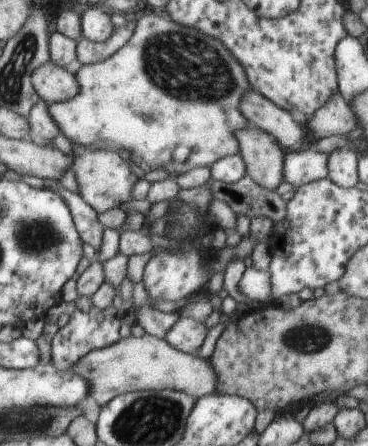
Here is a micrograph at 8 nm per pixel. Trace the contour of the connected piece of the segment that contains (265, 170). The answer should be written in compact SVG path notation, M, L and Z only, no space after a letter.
M257 128L239 129L233 135L239 143L246 175L257 185L274 192L283 183L283 147L272 135Z

